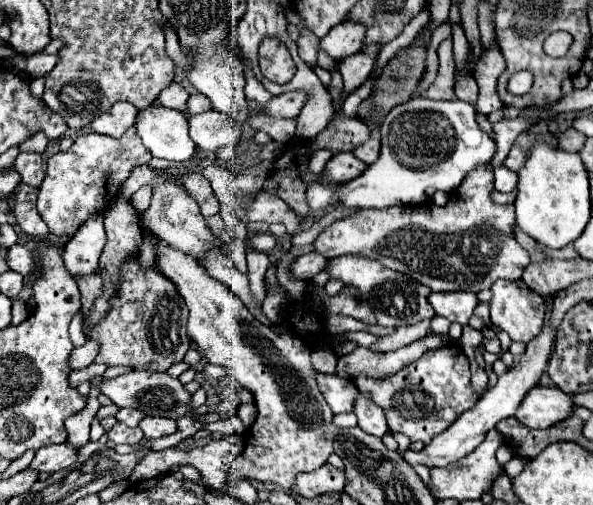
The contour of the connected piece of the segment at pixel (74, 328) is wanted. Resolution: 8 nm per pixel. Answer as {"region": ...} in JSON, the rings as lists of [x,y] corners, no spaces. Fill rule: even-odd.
{"region":[[[79,310],[69,325],[69,334],[75,347],[79,347],[85,342],[85,335],[82,332],[82,311]]]}

